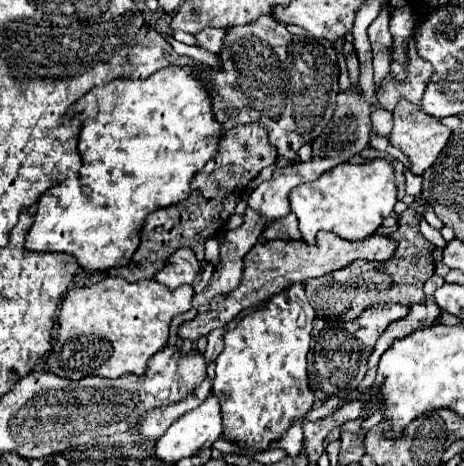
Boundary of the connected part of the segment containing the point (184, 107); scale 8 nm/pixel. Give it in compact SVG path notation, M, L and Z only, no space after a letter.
M165 67L157 73L153 73L149 79L114 79L102 86L94 87L89 93L79 99L73 107L67 111L69 117L81 113L83 120L81 121L81 131L79 131L79 155L83 159L83 167L81 167L81 189L71 189L67 185L57 185L53 189L49 189L39 201L37 201L37 211L33 215L33 225L27 233L27 241L25 241L25 249L27 251L37 251L37 253L67 253L73 255L79 263L81 269L85 269L87 273L97 273L97 271L107 271L113 267L121 267L121 265L129 265L135 249L139 247L141 241L141 229L145 225L145 219L149 213L161 209L161 207L169 207L175 205L179 201L185 201L189 197L189 183L193 179L195 173L199 173L205 163L215 155L217 151L217 143L221 137L221 125L213 119L213 111L211 111L211 99L207 95L207 89L203 87L203 83L199 81L199 77L193 77L193 73L185 67Z

